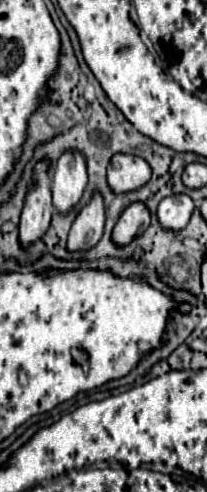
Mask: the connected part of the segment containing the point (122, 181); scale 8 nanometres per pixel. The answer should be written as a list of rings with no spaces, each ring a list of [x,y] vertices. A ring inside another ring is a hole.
[[[115,155],[107,167],[107,183],[113,193],[131,193],[151,179],[151,167],[137,155]]]

